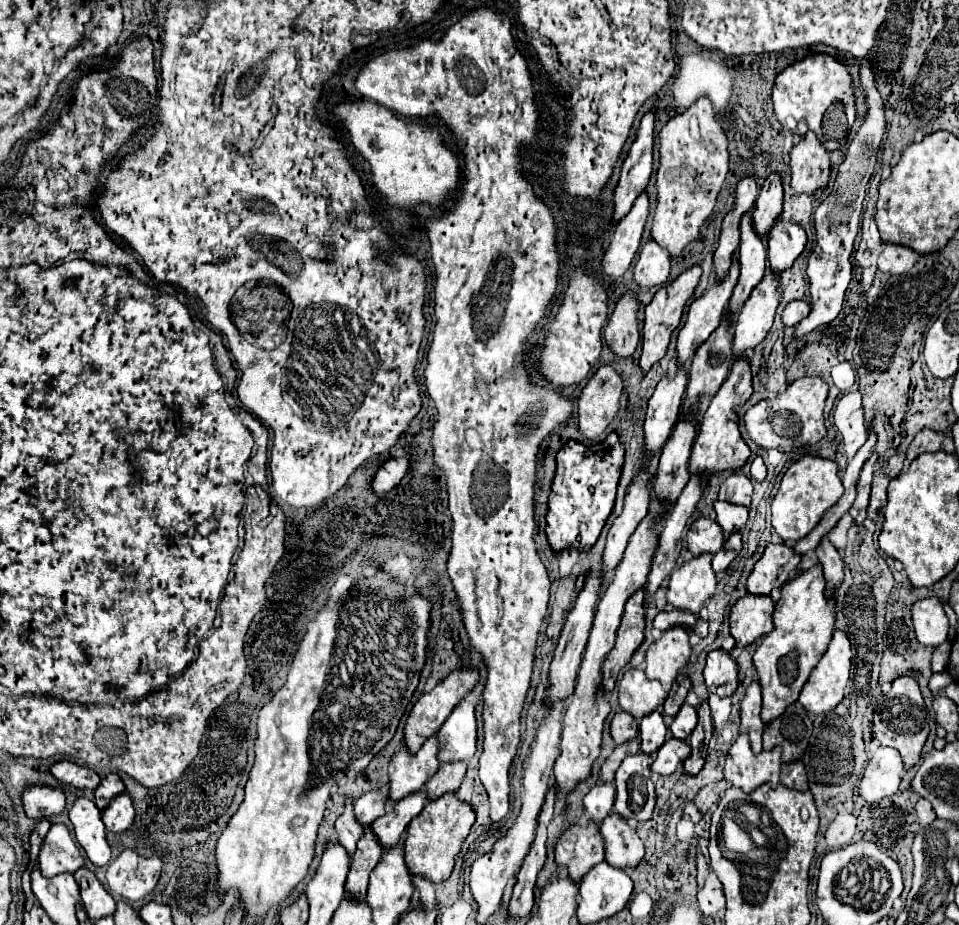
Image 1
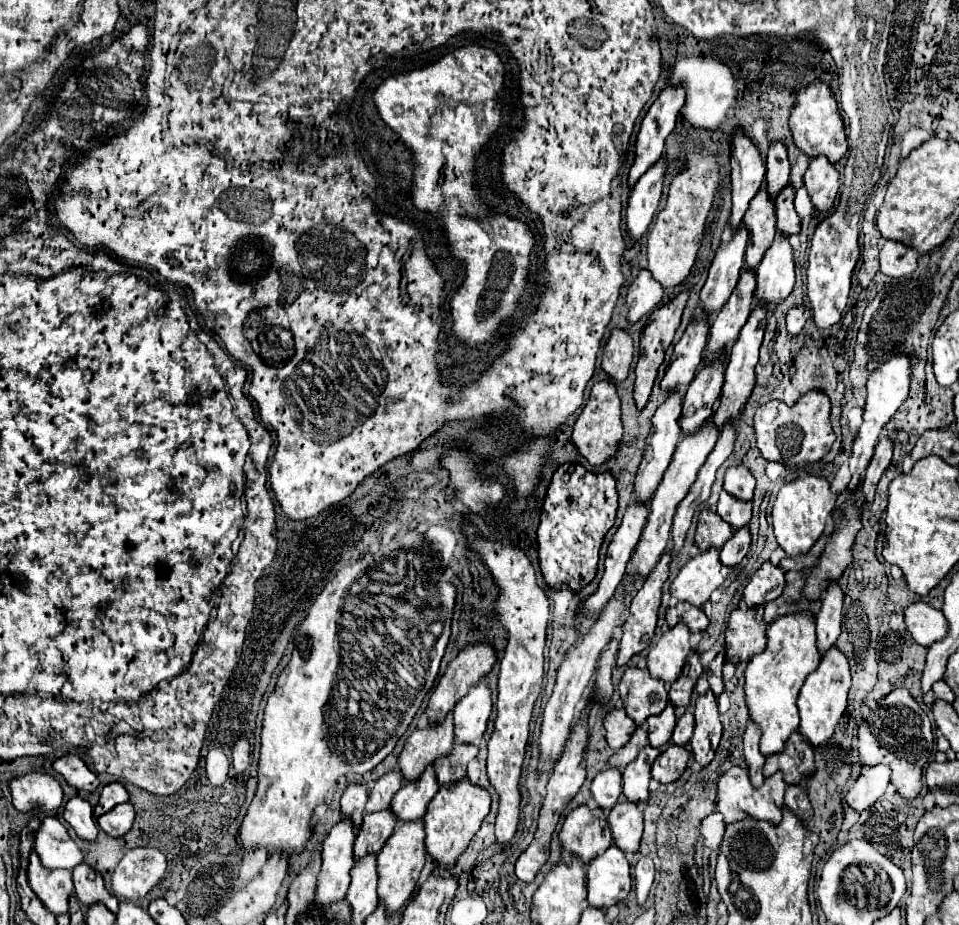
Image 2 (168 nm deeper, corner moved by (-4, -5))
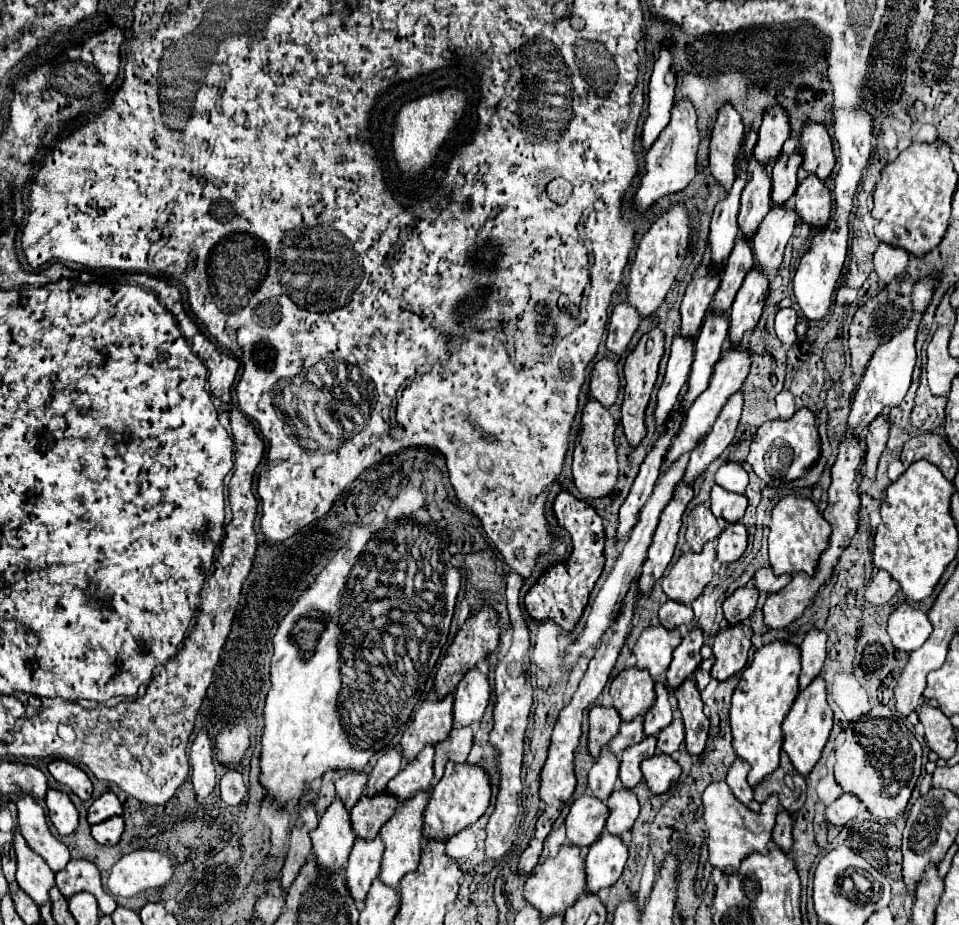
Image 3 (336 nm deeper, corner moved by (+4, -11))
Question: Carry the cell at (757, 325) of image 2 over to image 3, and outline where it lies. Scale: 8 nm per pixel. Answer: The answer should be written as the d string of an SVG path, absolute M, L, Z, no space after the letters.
M752 269L746 275L744 285L740 287L730 311L728 339L732 347L738 347L742 343L744 333L756 329L766 297L768 297L768 279L764 279L760 271Z

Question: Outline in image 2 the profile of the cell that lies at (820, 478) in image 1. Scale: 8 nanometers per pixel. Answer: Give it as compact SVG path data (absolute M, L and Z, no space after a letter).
M814 475L798 477L780 489L772 509L772 523L774 523L778 545L786 551L788 557L798 557L808 553L810 547L820 539L830 513L836 507L836 499L838 497L830 491L830 483Z

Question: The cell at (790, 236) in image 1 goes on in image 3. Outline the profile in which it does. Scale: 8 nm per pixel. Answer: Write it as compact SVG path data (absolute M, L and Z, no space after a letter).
M798 153L786 157L780 155L778 161L774 163L772 169L772 203L776 205L786 205L786 201L794 195L798 181L796 181L796 171L800 167L802 159Z

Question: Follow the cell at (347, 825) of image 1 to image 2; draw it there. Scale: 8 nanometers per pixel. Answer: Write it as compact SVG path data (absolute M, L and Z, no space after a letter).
M352 783L346 787L346 791L342 793L340 805L342 805L342 813L348 815L354 823L354 829L360 829L362 823L362 815L364 815L364 805L368 799L368 785L366 783Z

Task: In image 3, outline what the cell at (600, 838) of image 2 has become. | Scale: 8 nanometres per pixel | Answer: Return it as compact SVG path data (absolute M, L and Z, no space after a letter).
M588 795L574 799L566 817L568 841L576 847L590 847L600 837L606 817L608 807L602 801L592 799Z

